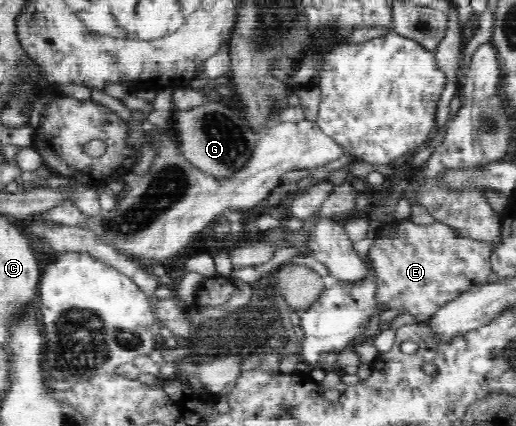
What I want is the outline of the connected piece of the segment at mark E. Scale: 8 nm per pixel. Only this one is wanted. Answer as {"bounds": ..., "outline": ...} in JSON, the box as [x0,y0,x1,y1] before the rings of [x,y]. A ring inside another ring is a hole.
{"bounds":[367,221,494,324],"outline":[[[412,221],[384,222],[375,241],[368,250],[367,261],[377,277],[377,305],[383,310],[395,308],[412,314],[420,324],[429,321],[435,309],[455,300],[469,288],[487,283],[489,274],[493,272],[490,266],[490,256],[494,246],[490,242],[475,240],[463,235],[455,235],[454,231],[443,223],[434,221],[429,225],[417,225]]]}

